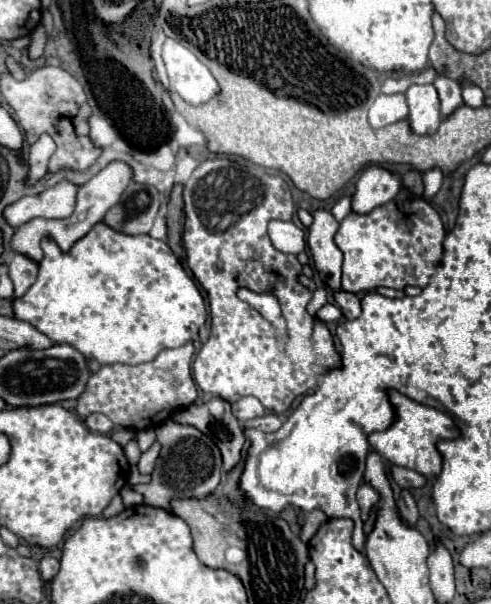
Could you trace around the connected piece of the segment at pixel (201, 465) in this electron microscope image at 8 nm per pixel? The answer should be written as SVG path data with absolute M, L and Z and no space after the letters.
M165 420L165 424L159 424L155 432L157 432L157 440L161 442L161 454L151 474L151 482L131 486L131 490L143 494L147 506L155 506L171 512L171 500L187 500L187 498L203 500L219 486L221 452L215 446L215 442L209 440L209 436L201 434L193 426L177 424L173 420Z

